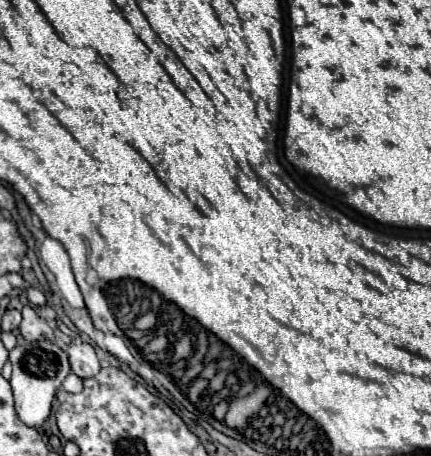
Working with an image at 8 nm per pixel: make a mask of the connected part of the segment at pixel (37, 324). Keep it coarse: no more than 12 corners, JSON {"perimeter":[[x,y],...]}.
{"perimeter":[[22,308],[20,332],[28,342],[54,340],[34,308]]}

